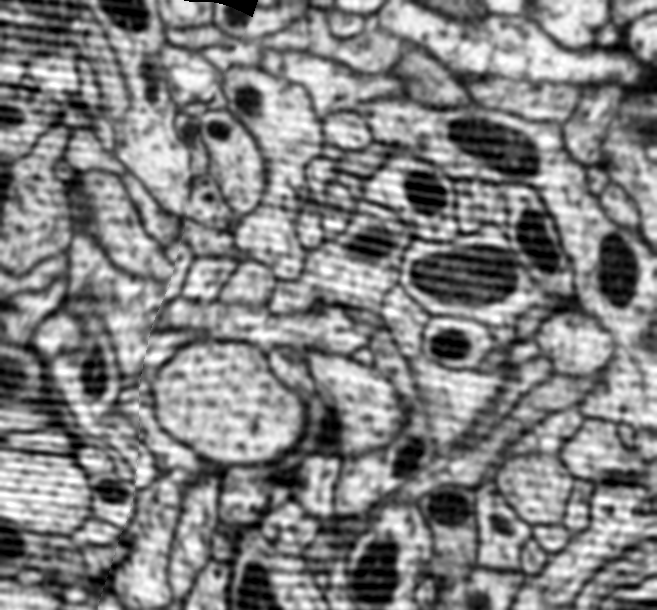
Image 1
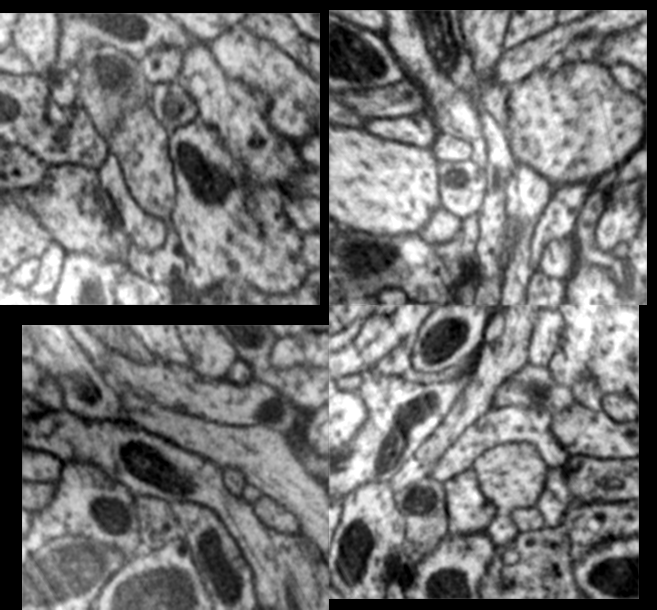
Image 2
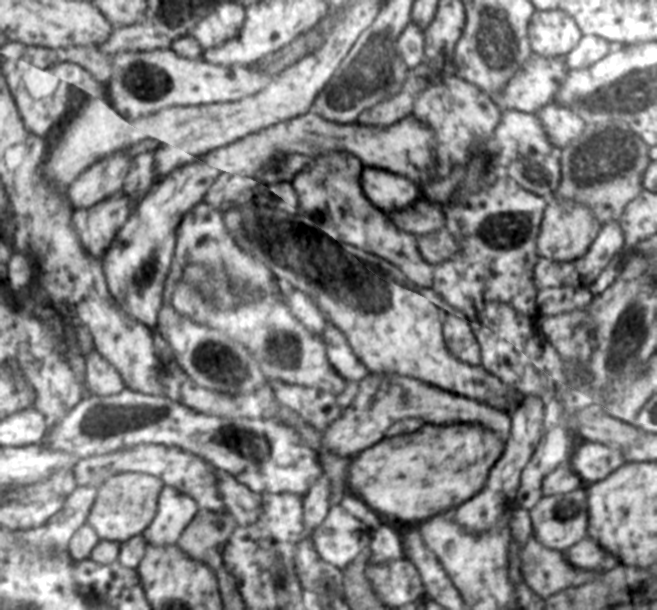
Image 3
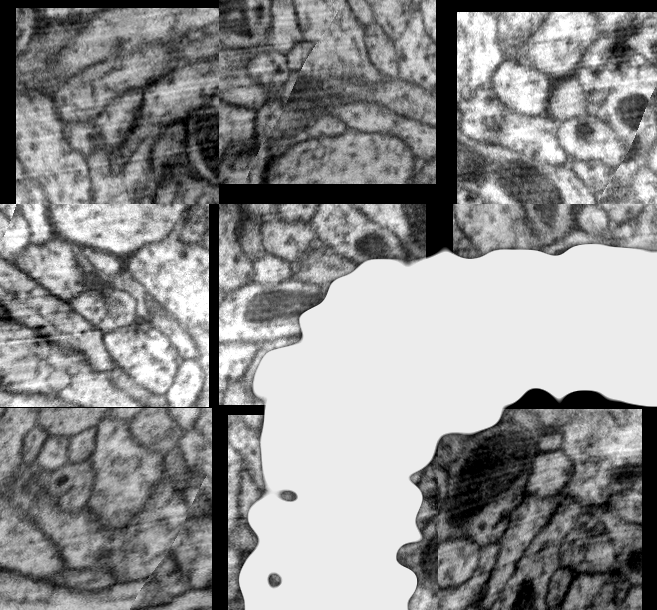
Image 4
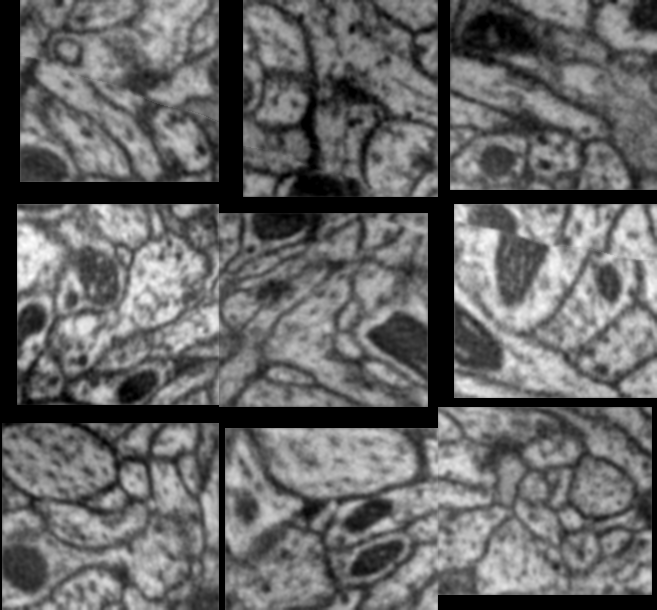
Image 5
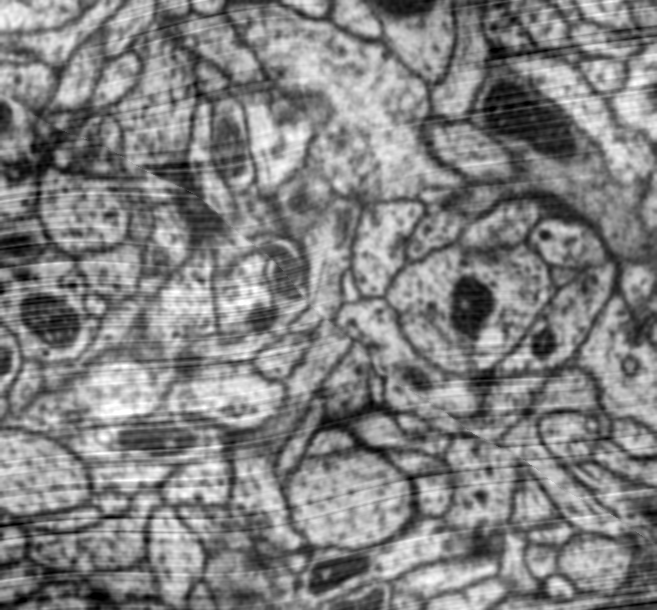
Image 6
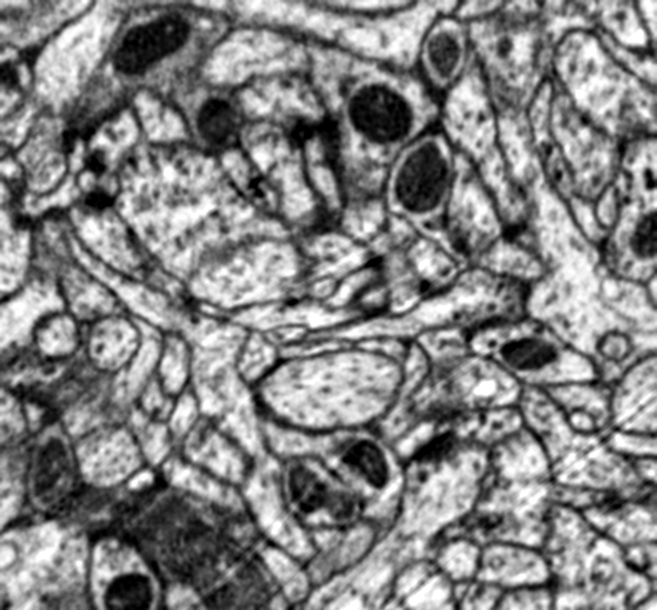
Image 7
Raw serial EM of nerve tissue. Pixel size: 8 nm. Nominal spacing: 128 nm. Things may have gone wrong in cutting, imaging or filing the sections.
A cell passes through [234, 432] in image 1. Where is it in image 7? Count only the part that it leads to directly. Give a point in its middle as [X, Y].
[346, 385]

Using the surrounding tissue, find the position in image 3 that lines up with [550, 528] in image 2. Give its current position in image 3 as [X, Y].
[89, 560]

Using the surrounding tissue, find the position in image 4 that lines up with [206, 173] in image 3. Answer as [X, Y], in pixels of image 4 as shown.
[195, 96]

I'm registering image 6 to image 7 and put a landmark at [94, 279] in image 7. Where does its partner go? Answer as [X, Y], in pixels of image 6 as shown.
[585, 369]

